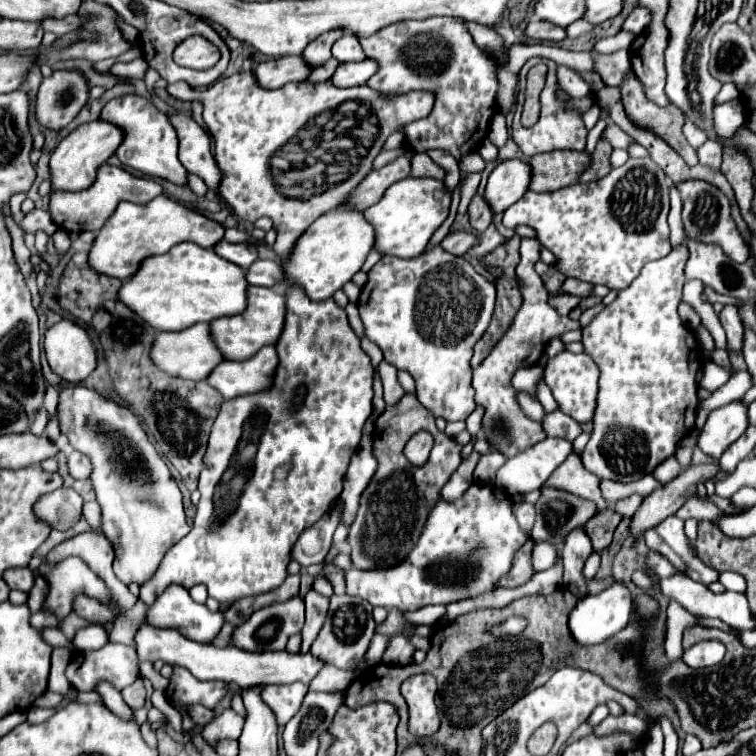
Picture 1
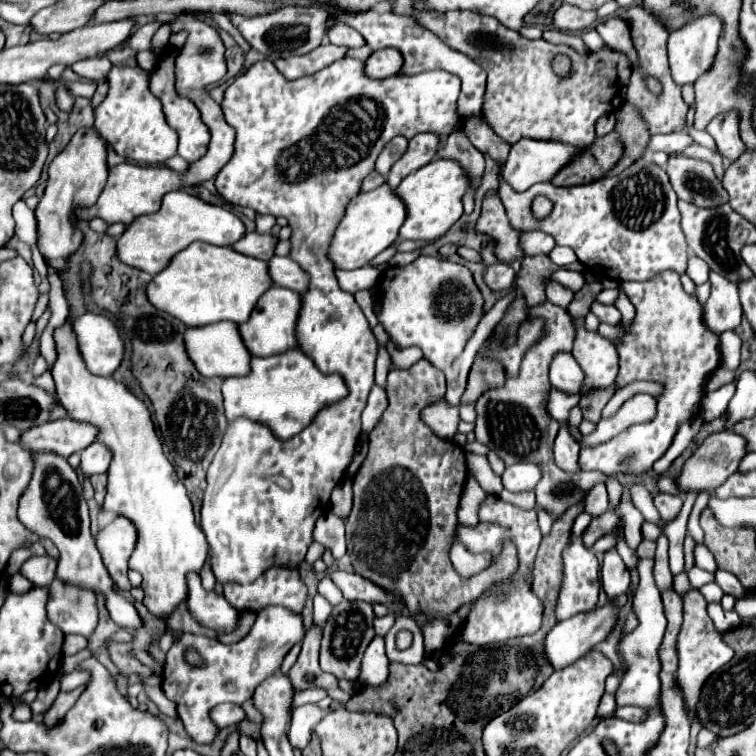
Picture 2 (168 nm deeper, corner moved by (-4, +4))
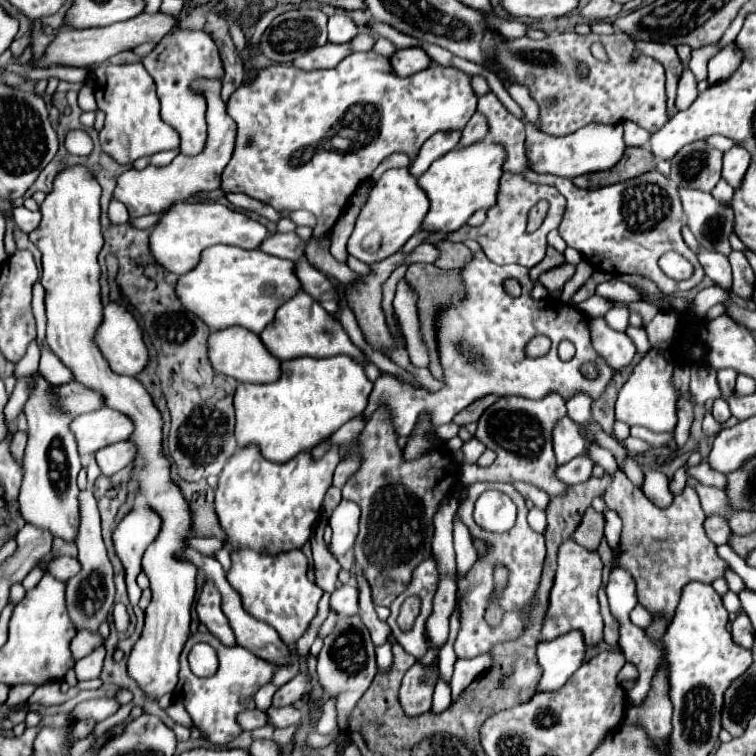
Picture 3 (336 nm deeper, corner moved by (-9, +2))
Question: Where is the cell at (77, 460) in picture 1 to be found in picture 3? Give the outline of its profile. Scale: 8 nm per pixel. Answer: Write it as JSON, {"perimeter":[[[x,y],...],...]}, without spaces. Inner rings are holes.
{"perimeter":[[[129,441],[107,445],[95,453],[97,465],[103,475],[113,475],[113,473],[121,471],[123,467],[127,467],[133,461],[133,457],[135,457],[135,445]]]}

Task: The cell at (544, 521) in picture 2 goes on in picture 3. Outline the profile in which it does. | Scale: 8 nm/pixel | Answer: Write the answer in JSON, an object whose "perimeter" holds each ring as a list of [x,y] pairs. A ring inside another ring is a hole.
{"perimeter":[[[521,481],[513,483],[513,487],[517,487],[521,495],[529,497],[529,499],[533,501],[533,505],[535,505],[535,507],[539,507],[539,509],[545,509],[545,507],[549,505],[549,495],[547,495],[545,491],[541,491],[541,489],[537,489],[537,487],[529,485],[529,483],[521,483]]]}

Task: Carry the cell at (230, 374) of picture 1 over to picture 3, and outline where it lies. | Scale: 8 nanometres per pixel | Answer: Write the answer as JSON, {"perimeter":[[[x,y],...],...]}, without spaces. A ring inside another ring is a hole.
{"perimeter":[[[333,355],[323,359],[313,357],[295,357],[289,361],[281,361],[281,375],[275,383],[265,385],[253,385],[253,383],[239,383],[235,391],[235,437],[237,445],[259,445],[265,459],[275,463],[285,463],[291,457],[295,457],[303,449],[313,449],[317,443],[321,443],[325,437],[333,435],[343,423],[347,423],[351,417],[365,411],[365,403],[369,399],[369,393],[373,389],[373,383],[365,377],[365,371],[361,365],[357,365],[347,355]]]}

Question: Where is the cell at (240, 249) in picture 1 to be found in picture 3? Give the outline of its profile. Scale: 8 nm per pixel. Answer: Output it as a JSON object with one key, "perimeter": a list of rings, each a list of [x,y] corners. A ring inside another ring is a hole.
{"perimeter":[[[273,233],[265,239],[259,251],[281,257],[281,259],[299,261],[305,251],[305,241],[301,241],[295,233]]]}

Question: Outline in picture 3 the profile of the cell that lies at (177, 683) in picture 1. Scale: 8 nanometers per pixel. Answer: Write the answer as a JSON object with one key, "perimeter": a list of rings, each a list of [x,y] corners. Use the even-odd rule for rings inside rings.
{"perimeter":[[[195,633],[187,639],[185,649],[181,653],[181,671],[179,671],[179,683],[173,691],[173,701],[185,705],[189,717],[199,727],[203,739],[207,739],[213,745],[223,747],[241,733],[241,727],[235,721],[237,713],[247,711],[247,709],[255,709],[253,695],[259,691],[259,687],[267,685],[273,679],[273,673],[277,669],[279,667],[275,663],[263,661],[261,657],[253,655],[245,647],[239,647],[239,645],[227,647],[219,639],[215,639],[215,635],[211,635],[211,633]],[[201,641],[209,643],[217,651],[217,657],[219,657],[217,673],[213,677],[207,677],[207,679],[195,677],[189,669],[189,663],[187,663],[187,653],[191,651],[191,647],[195,643],[201,643]]]}

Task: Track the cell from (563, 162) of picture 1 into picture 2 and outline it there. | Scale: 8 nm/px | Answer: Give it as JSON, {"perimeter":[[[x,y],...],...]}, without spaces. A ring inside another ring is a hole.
{"perimeter":[[[612,131],[606,137],[598,137],[594,145],[584,149],[584,153],[580,153],[570,165],[566,165],[566,169],[562,169],[552,179],[552,183],[574,187],[574,185],[584,185],[602,179],[606,177],[608,169],[616,167],[622,153],[624,153],[624,143],[620,135]]]}

